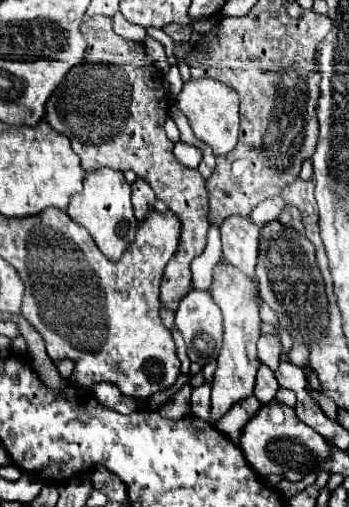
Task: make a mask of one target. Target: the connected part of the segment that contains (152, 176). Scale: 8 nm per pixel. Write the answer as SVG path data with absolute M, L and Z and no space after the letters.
M94 16L86 18L82 22L82 34L88 42L86 48L86 58L80 66L72 68L64 82L56 88L52 98L46 104L46 120L48 124L58 130L60 134L64 132L70 142L72 150L80 156L84 172L100 170L100 168L112 168L116 172L126 172L132 170L136 172L138 178L144 178L150 188L154 190L156 198L162 200L180 220L180 242L176 248L176 254L170 258L168 266L164 268L164 278L160 282L160 300L164 306L170 310L178 308L178 302L182 296L186 296L192 288L192 274L190 274L190 262L202 254L206 246L206 232L210 228L208 222L208 192L206 192L206 182L200 176L198 170L190 170L186 166L180 166L176 162L172 148L174 144L166 138L164 134L164 120L168 118L168 92L164 88L164 76L148 62L148 56L144 52L144 44L140 42L130 42L114 34L112 30L112 20L108 16Z

